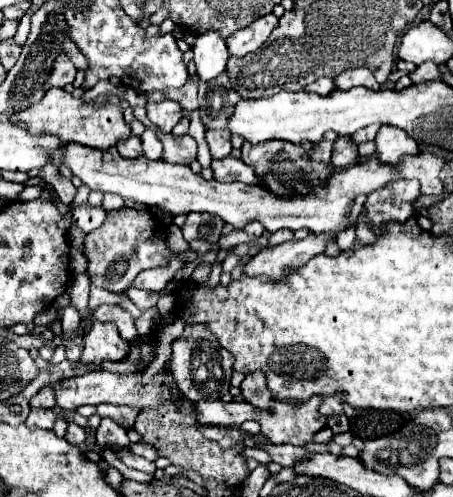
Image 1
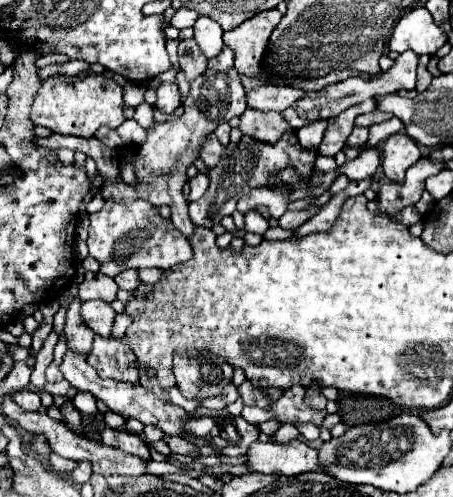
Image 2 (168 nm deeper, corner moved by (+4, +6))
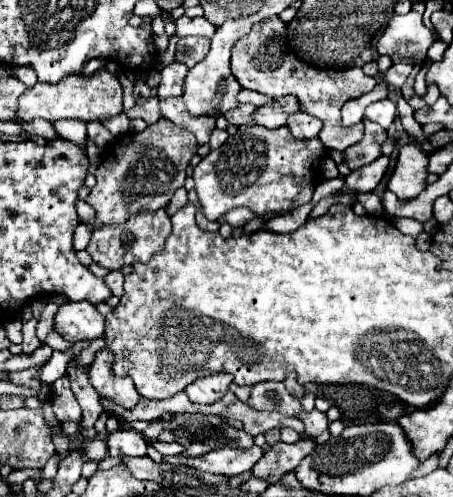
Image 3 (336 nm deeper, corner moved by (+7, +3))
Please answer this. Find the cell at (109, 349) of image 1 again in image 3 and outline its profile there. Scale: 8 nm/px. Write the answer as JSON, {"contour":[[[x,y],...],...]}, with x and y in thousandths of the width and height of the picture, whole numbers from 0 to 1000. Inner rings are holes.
{"contour":[[[223,702],[196,738],[196,767],[205,771],[205,779],[219,795],[232,795],[232,799],[249,803],[258,815],[289,823],[302,815],[311,795],[294,779],[294,763],[263,759],[249,751],[254,726],[258,726],[258,718],[245,702]]]}

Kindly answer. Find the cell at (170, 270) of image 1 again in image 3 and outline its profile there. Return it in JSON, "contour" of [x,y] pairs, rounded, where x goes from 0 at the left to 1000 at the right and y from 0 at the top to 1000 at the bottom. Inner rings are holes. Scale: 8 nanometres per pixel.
{"contour":[[[245,545],[245,549],[232,557],[232,569],[241,573],[245,590],[258,594],[258,598],[272,594],[272,557],[276,557],[276,553],[272,553],[267,545]]]}

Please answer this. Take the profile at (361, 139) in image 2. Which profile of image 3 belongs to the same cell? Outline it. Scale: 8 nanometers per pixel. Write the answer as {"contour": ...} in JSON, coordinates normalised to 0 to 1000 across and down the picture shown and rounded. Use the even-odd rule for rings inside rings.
{"contour":[[[594,34],[554,54],[554,66],[532,74],[510,111],[510,143],[532,175],[581,187],[598,199],[625,191],[651,191],[673,227],[704,235],[713,243],[713,260],[704,280],[722,300],[762,304],[784,292],[801,276],[801,247],[784,256],[753,256],[753,215],[762,203],[784,199],[810,183],[819,183],[832,163],[801,147],[801,139],[762,139],[762,143],[709,143],[700,135],[682,135],[664,127],[638,95],[629,95],[629,46],[616,34]]]}

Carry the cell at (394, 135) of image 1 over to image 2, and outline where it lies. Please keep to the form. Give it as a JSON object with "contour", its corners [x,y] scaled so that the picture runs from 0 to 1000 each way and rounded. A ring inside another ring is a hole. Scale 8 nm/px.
{"contour":[[[865,270],[843,290],[843,338],[861,366],[887,370],[892,346],[927,322],[923,290],[896,270]]]}

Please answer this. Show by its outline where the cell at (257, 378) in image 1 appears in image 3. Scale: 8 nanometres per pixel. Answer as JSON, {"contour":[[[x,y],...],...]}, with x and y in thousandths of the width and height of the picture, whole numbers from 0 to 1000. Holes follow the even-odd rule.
{"contour":[[[589,767],[589,771],[567,771],[554,783],[554,795],[545,803],[545,815],[563,827],[616,827],[625,835],[651,839],[656,831],[669,827],[664,811],[656,799],[647,799],[625,771],[611,767]]]}

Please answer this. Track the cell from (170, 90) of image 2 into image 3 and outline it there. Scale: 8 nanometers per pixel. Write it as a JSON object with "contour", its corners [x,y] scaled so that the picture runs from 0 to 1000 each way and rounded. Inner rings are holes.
{"contour":[[[382,123],[355,143],[355,171],[347,175],[347,195],[369,199],[369,195],[400,195],[400,175],[413,151],[413,135]]]}

